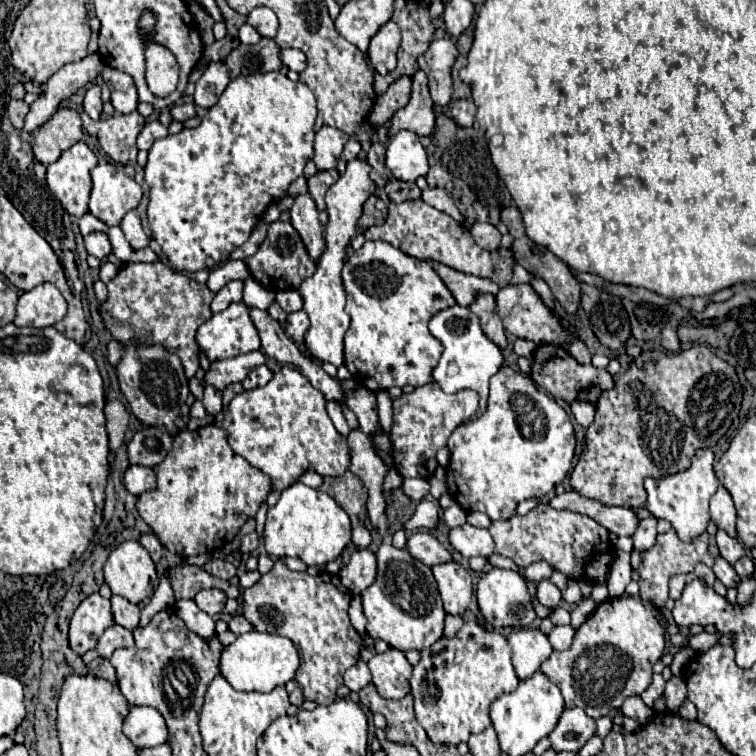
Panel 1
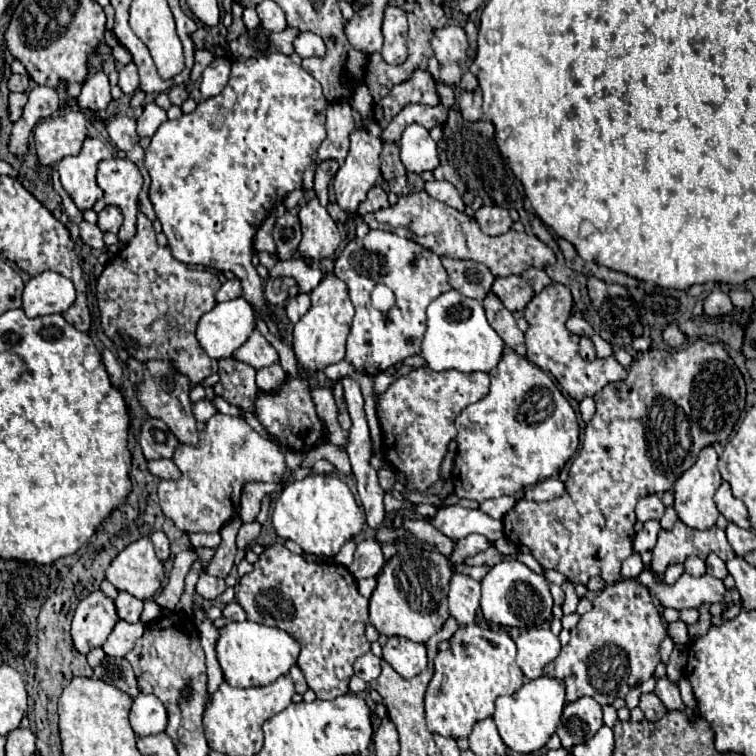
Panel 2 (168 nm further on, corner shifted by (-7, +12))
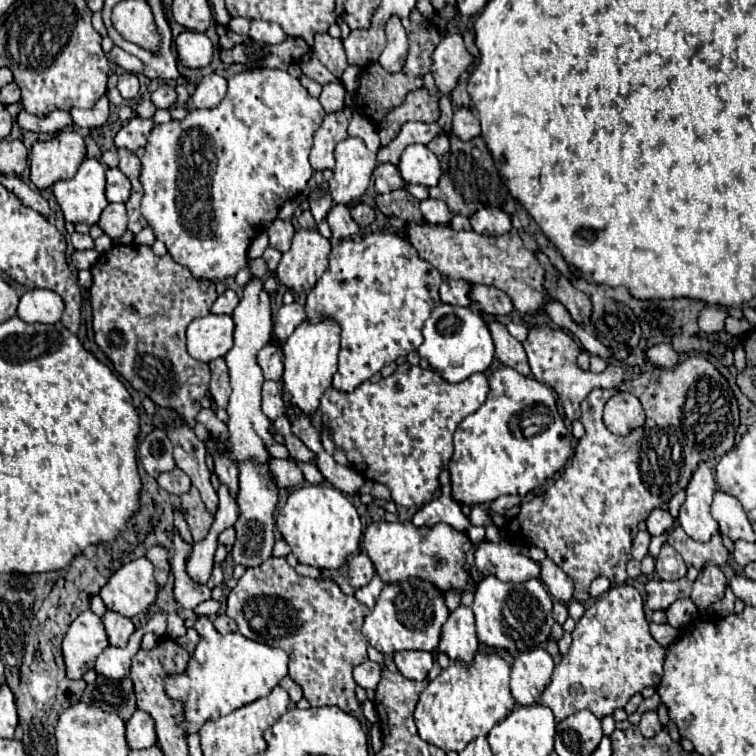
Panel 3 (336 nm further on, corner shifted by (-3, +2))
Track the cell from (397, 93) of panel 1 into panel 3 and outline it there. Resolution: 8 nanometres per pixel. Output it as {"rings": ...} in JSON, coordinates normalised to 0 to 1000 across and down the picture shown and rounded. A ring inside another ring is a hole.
{"rings":[[[563,116],[545,119],[537,127],[534,138],[516,146],[516,151],[511,151],[511,156],[500,164],[503,188],[505,188],[505,193],[511,193],[526,177],[526,172],[534,161],[542,161],[542,159],[577,161],[579,156],[582,156],[579,127],[569,127]]]}

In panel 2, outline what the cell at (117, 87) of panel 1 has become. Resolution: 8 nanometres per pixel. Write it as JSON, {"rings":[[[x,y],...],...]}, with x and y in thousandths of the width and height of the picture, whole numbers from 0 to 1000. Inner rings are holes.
{"rings":[[[169,85],[159,93],[159,108],[156,114],[161,116],[164,124],[175,124],[183,116],[183,93],[177,85]]]}

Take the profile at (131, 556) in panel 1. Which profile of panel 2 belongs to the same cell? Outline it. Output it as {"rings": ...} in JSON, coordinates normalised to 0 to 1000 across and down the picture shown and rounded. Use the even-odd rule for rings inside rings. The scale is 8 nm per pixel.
{"rings":[[[185,712],[148,741],[140,754],[140,767],[183,794],[198,794],[214,778],[217,749],[206,738],[201,717]]]}

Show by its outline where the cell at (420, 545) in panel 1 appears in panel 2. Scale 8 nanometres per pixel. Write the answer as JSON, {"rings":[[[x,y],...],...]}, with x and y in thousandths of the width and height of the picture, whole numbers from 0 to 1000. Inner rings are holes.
{"rings":[[[622,706],[611,714],[603,717],[601,733],[598,733],[598,743],[614,743],[619,735],[627,735],[632,730],[640,730],[648,722],[646,712],[638,706]]]}

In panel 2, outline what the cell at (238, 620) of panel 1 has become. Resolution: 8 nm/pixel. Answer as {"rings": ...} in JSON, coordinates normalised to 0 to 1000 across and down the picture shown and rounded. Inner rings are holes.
{"rings":[[[304,796],[296,802],[294,807],[294,815],[302,820],[302,823],[320,823],[325,820],[325,810],[320,807],[320,802],[315,796]]]}

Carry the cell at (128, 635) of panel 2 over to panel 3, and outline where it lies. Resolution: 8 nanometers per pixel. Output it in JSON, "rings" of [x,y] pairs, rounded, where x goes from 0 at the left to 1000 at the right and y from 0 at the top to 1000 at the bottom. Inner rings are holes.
{"rings":[[[180,833],[164,857],[159,854],[138,857],[127,873],[127,889],[151,899],[167,897],[172,892],[172,873],[185,860],[185,849],[188,849],[188,833]]]}

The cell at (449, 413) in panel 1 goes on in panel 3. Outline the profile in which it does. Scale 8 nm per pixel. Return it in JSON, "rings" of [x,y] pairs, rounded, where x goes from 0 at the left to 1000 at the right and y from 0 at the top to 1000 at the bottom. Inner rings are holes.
{"rings":[[[537,479],[529,481],[519,497],[505,500],[503,505],[479,505],[463,521],[434,513],[423,526],[423,542],[429,561],[439,569],[444,593],[452,593],[458,598],[463,616],[468,616],[468,622],[481,632],[511,640],[519,651],[519,661],[526,669],[532,667],[534,672],[542,672],[561,669],[577,656],[582,646],[579,627],[601,598],[598,574],[619,548],[627,548],[638,537],[638,532],[643,532],[646,516],[648,513],[640,495],[624,495],[614,505],[598,508],[590,505],[577,489],[558,489],[556,484]]]}

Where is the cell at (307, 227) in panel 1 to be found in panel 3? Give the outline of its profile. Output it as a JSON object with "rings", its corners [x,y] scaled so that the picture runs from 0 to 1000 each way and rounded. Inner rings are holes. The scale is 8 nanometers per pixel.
{"rings":[[[392,304],[386,328],[373,336],[365,354],[365,368],[384,384],[410,386],[434,352],[437,331],[437,320],[421,304]]]}

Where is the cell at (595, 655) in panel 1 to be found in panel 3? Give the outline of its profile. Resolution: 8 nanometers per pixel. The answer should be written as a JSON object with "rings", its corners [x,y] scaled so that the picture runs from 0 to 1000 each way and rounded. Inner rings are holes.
{"rings":[[[820,772],[799,783],[762,823],[751,865],[733,881],[733,892],[717,915],[717,931],[728,934],[735,952],[780,939],[788,950],[825,937],[828,929],[854,907],[868,910],[876,897],[881,860],[862,844],[847,783],[833,772]]]}

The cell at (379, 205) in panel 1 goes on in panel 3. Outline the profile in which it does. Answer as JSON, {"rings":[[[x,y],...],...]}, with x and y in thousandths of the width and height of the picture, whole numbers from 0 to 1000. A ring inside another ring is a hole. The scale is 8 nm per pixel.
{"rings":[[[481,267],[468,270],[468,272],[463,275],[463,280],[466,280],[466,288],[468,288],[479,302],[487,302],[487,299],[497,291],[497,280],[495,280],[495,275],[487,272],[487,270],[481,270]]]}

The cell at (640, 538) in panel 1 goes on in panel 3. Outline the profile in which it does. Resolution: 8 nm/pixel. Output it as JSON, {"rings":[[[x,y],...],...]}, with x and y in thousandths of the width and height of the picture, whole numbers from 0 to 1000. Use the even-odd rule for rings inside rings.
{"rings":[[[844,704],[844,709],[836,717],[836,738],[849,741],[857,733],[857,722],[860,722],[860,706],[857,704]]]}

